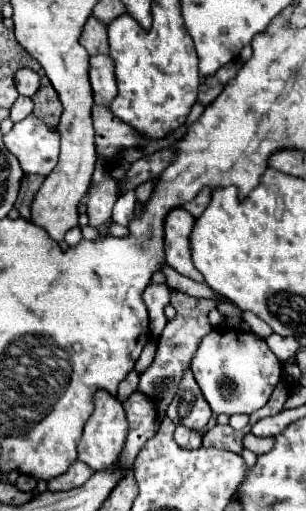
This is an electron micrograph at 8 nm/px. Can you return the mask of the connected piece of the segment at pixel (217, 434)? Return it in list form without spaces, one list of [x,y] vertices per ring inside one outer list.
[[[216,425],[204,433],[204,447],[218,447],[218,449],[242,453],[240,447],[242,435],[246,435],[246,427],[242,431],[236,431],[230,425]]]

